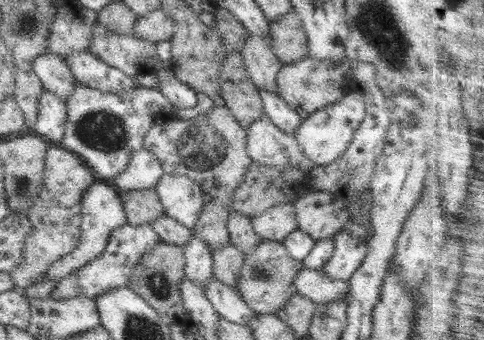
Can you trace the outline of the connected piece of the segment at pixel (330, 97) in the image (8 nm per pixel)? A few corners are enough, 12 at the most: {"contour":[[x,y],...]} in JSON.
{"contour":[[350,60],[283,64],[277,93],[303,119],[352,90]]}

